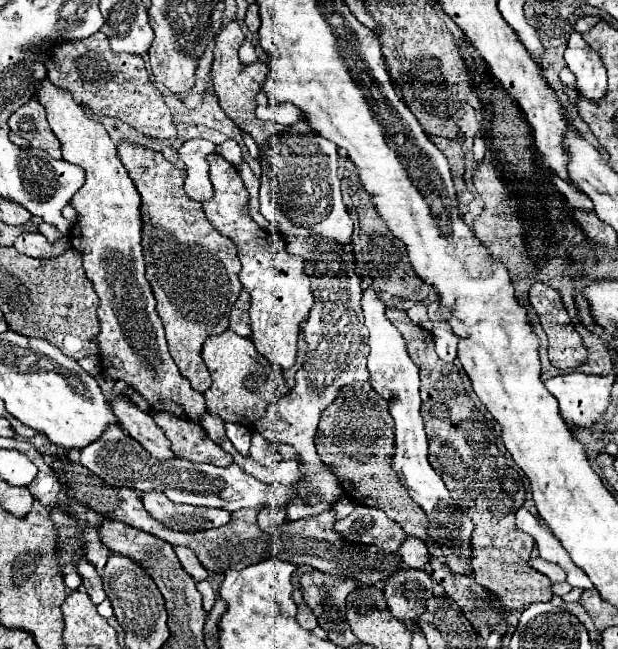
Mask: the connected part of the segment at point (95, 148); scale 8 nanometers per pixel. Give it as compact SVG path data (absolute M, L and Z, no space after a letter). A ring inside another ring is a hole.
M43 81L37 97L45 105L47 121L61 141L63 159L85 169L85 183L71 199L71 205L75 205L79 213L79 221L71 227L69 239L81 253L87 279L101 299L97 309L101 323L97 347L103 375L133 387L149 403L151 415L171 413L199 425L201 417L207 413L205 397L193 391L189 381L179 373L169 353L151 285L145 277L141 195L119 161L117 147L105 127L91 119L87 111L73 101L69 91L55 87L51 81Z

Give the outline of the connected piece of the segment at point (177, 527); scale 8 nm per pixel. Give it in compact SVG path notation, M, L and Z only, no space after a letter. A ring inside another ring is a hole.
M161 491L143 493L141 503L153 519L161 521L173 531L183 531L183 533L195 533L195 531L221 527L229 521L229 515L231 515L229 511L223 511L223 509L171 503Z

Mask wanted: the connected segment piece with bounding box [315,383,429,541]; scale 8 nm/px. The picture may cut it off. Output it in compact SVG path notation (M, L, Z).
M351 383L343 387L337 399L321 413L317 431L317 453L321 461L341 481L345 497L355 503L371 505L397 521L401 529L421 541L429 541L425 511L407 495L391 459L395 455L395 427L387 411L387 401L375 393L369 383Z

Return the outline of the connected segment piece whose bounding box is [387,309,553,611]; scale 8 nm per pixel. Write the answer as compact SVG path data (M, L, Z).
M387 309L387 317L403 335L413 362L419 365L420 395L423 399L421 415L425 419L425 431L427 431L427 439L429 439L429 463L437 471L437 475L445 481L457 507L465 509L465 513L475 523L475 529L471 535L471 551L473 551L471 567L473 567L475 581L481 583L483 587L491 589L491 593L497 595L499 599L503 599L503 605L507 609L521 611L521 609L529 607L531 603L551 601L551 597L553 597L551 579L547 579L545 575L531 571L531 567L527 567L527 559L533 551L535 541L531 539L531 535L525 535L525 531L517 529L517 525L515 525L515 511L519 507L523 507L523 503L525 503L525 487L523 487L521 475L517 473L515 467L511 467L507 455L499 447L499 433L495 429L495 423L487 421L483 417L483 413L473 405L473 401L469 399L469 395L463 387L459 371L453 367L453 363L445 363L437 357L433 339L429 335L431 331L415 325L407 317L407 313L399 311L399 309Z

